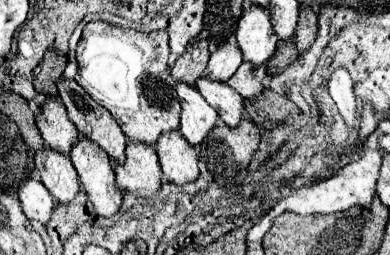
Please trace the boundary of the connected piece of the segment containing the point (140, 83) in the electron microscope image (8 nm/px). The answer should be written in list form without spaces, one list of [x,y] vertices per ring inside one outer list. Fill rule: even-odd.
[[[87,22],[77,44],[79,70],[75,82],[111,112],[127,138],[155,144],[161,132],[179,128],[181,114],[177,92],[167,82],[167,56],[169,44],[165,30],[139,32],[107,22]]]

